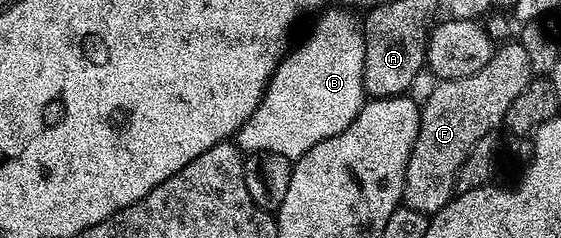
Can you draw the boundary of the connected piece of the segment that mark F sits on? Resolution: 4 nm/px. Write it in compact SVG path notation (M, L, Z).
M507 40L495 55L473 76L461 80L439 80L429 100L419 111L419 131L405 168L402 205L428 216L435 214L456 197L459 170L477 140L494 135L505 120L513 100L532 80L529 55L518 40Z

